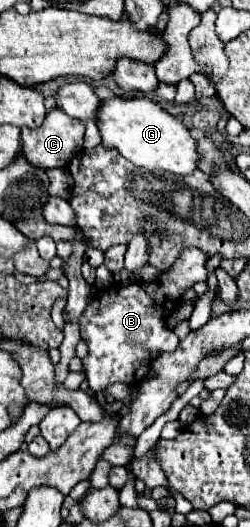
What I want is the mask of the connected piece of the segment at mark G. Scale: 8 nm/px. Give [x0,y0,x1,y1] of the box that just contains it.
[96,96,198,174]

